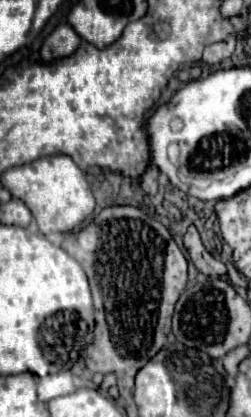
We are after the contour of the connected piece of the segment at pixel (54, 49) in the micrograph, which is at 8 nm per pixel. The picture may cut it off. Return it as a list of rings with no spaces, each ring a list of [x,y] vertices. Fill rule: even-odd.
[[[58,25],[42,43],[40,47],[40,57],[44,61],[54,61],[60,57],[68,57],[76,51],[80,45],[78,33],[70,25]]]

